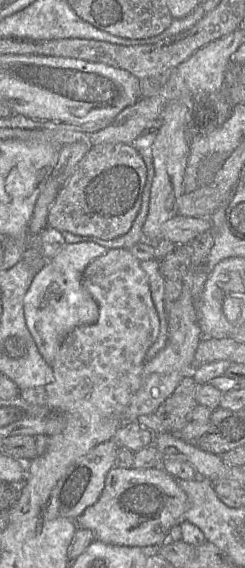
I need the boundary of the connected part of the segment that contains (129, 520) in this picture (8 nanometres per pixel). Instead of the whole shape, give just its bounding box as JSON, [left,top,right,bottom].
[76,467,188,552]

